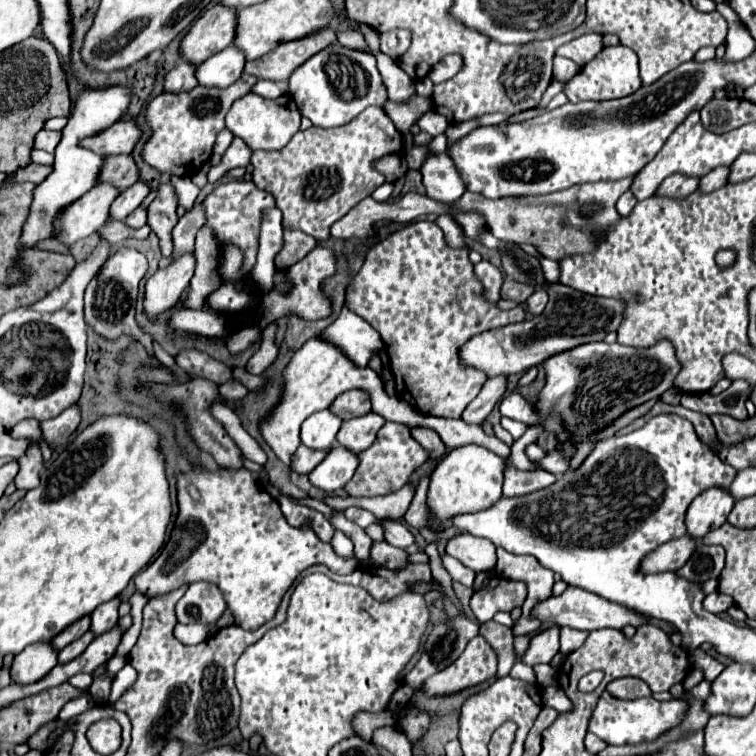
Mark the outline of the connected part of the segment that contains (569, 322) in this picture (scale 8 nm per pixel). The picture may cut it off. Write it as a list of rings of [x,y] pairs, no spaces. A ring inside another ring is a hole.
[[[559,282],[551,284],[547,292],[549,292],[549,304],[543,314],[539,314],[531,322],[509,324],[499,330],[489,330],[473,336],[459,352],[463,362],[467,366],[483,370],[487,376],[499,376],[499,374],[509,376],[525,372],[533,366],[541,366],[547,358],[561,354],[563,350],[603,340],[609,332],[615,332],[623,320],[625,304],[619,302],[617,298],[599,298],[581,294],[577,290],[571,290],[569,286],[561,286]]]

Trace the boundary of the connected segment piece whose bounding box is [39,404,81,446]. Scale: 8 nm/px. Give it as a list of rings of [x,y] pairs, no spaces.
[[[77,404],[67,408],[63,414],[59,414],[57,418],[51,418],[51,420],[45,420],[45,422],[39,422],[41,426],[41,432],[43,432],[43,438],[49,442],[49,446],[53,444],[53,440],[61,438],[61,436],[71,436],[75,430],[77,430],[77,424],[79,424],[81,416],[79,416],[79,408]]]

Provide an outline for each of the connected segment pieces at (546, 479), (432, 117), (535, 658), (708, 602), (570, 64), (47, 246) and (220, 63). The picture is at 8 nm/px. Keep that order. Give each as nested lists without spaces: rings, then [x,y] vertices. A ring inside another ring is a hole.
[[[505,466],[505,484],[503,484],[503,496],[523,496],[531,494],[535,490],[547,488],[555,482],[555,476],[547,470],[537,472],[523,472],[513,466]]]
[[[431,110],[431,112],[423,114],[423,116],[417,120],[417,126],[419,126],[423,132],[429,132],[431,136],[439,136],[439,134],[445,132],[445,128],[447,128],[449,124],[447,124],[447,120],[445,120],[443,116],[433,114],[433,110]]]
[[[551,626],[533,636],[529,650],[525,652],[523,660],[527,664],[549,664],[553,656],[559,652],[559,626]]]
[[[719,592],[709,594],[709,596],[705,598],[705,602],[703,602],[705,610],[709,610],[709,612],[713,612],[713,614],[727,612],[733,604],[735,604],[735,602],[733,602],[733,598],[727,598],[725,594],[719,594]]]
[[[555,56],[555,58],[553,58],[553,78],[557,78],[557,80],[567,82],[567,80],[571,80],[579,70],[579,66],[569,58],[563,58],[563,56]]]
[[[49,238],[39,242],[36,246],[39,250],[57,252],[62,254],[70,254],[69,247],[66,247],[64,244],[56,240],[55,238]]]
[[[227,46],[199,66],[197,80],[201,86],[231,86],[243,74],[245,62],[245,54],[237,46]]]

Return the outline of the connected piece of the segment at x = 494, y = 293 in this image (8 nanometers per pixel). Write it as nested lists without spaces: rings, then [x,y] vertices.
[[[481,260],[475,264],[475,274],[481,280],[485,288],[485,296],[489,302],[497,302],[501,298],[501,286],[503,286],[503,274],[497,266],[493,266],[487,260]]]

